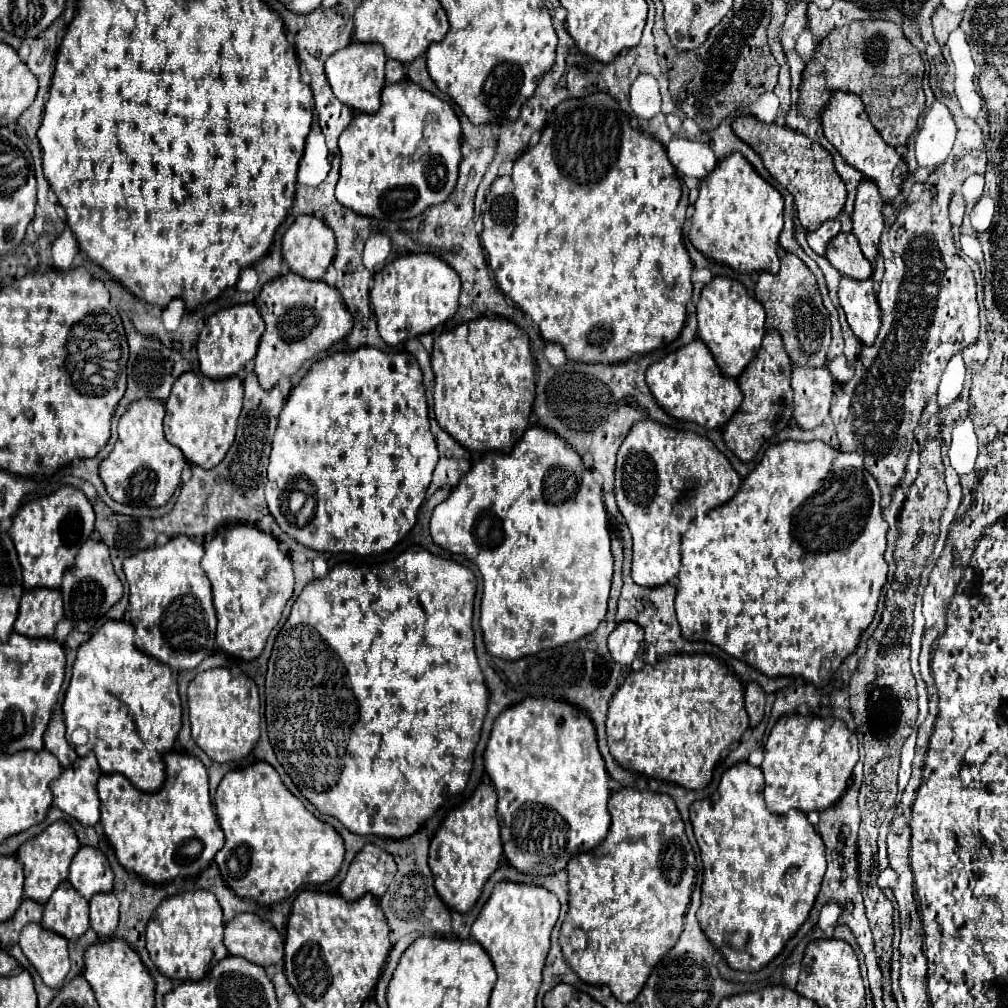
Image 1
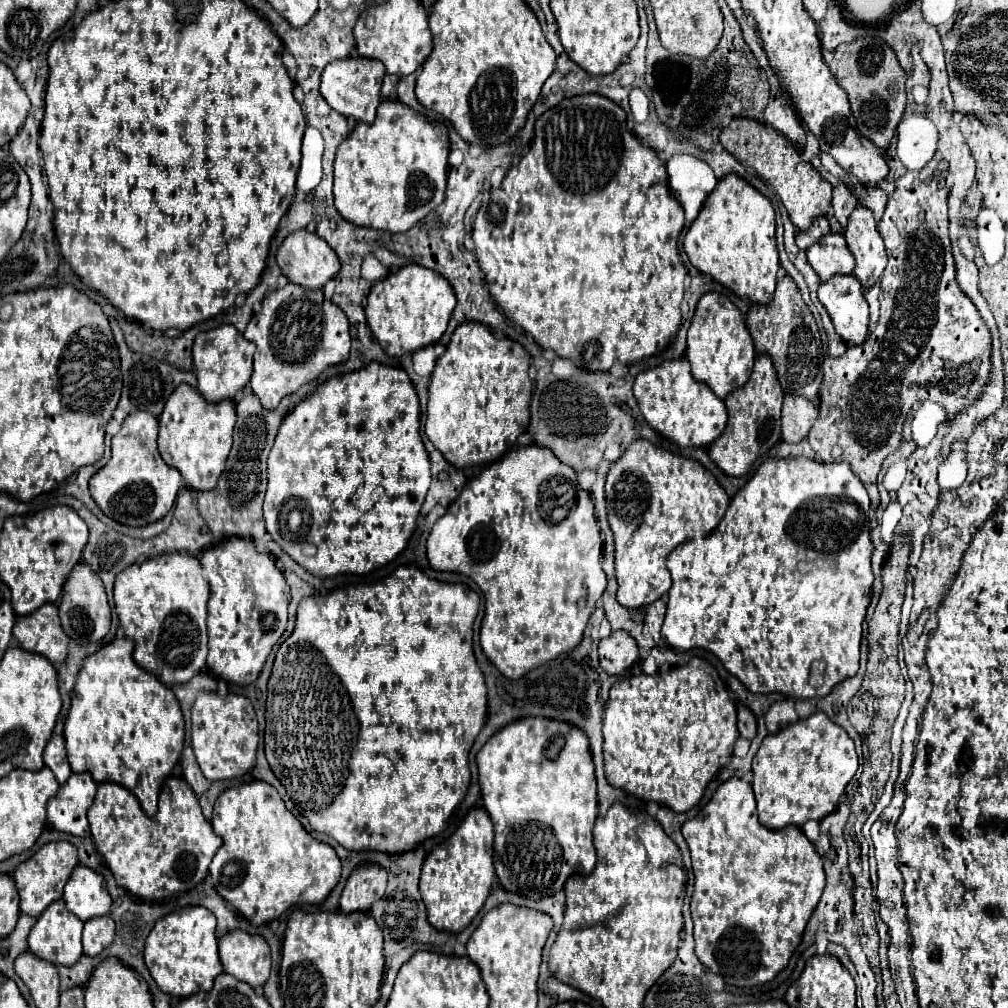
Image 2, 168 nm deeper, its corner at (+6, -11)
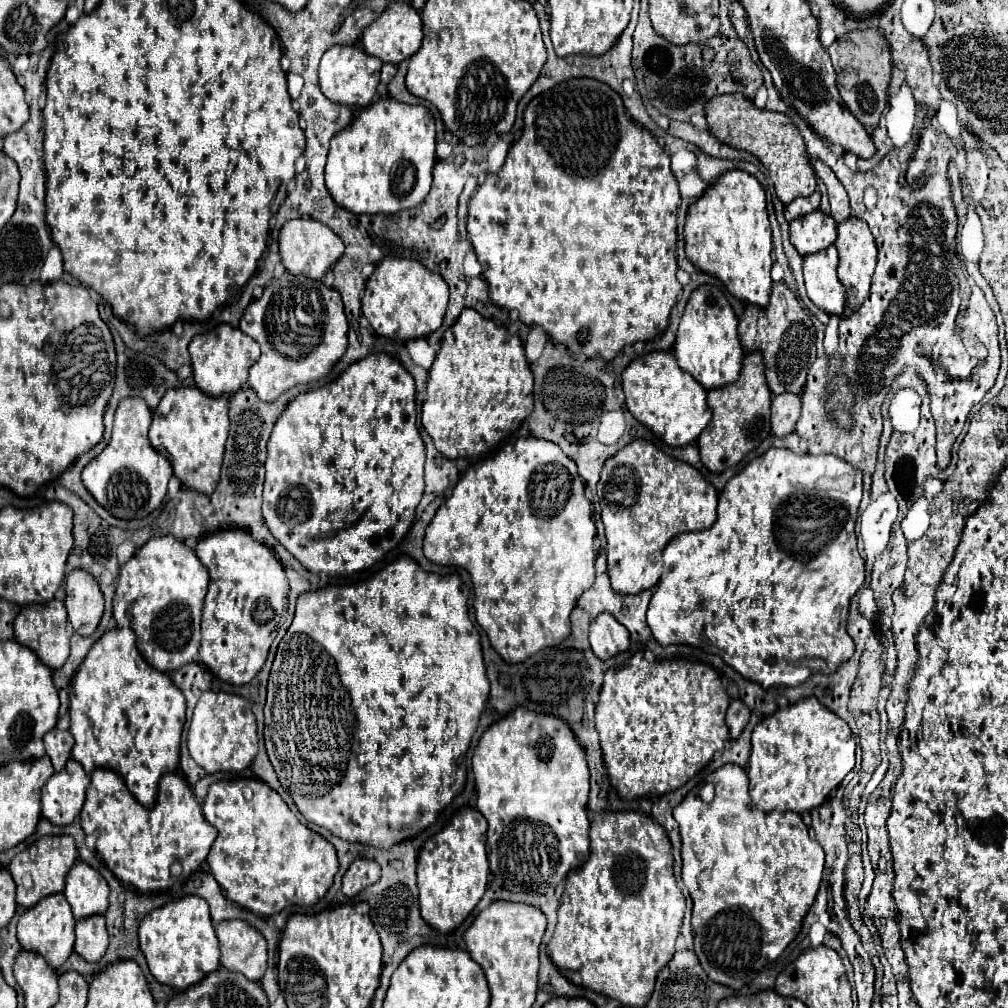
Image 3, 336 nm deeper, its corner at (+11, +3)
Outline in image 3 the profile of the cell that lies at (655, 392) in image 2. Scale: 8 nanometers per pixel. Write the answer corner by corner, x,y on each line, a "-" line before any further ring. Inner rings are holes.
651,352
635,358
623,372
623,392
629,412
669,446
687,446
711,422
707,390
677,364
673,352

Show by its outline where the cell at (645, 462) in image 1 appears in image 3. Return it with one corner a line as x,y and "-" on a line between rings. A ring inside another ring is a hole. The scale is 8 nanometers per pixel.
643,438
605,460
597,494
607,536
607,572
613,590
621,594
653,588
663,570
661,552
667,542
683,532
705,530
717,518
715,486
697,468
667,456

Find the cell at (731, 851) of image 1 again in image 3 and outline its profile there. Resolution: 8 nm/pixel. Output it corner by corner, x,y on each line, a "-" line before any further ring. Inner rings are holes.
727,764
719,770
715,770
713,774
709,774
705,778
705,782
711,782
715,786
715,798
705,804
701,798
699,798
699,792
697,788
691,790
687,794
687,798
673,810
673,818
677,820
679,824
679,832
681,832
681,842
683,842
683,882
693,898
693,922
691,922
691,932
693,932
693,938
695,938
695,952
699,956
699,962
701,966
705,968
707,976
717,982
717,984
725,984
725,986
741,986
745,982
749,982
749,978
739,978
739,976
745,976
747,972
753,972
753,970
759,970
763,968
767,962
775,960
789,944
791,940
799,934
801,930
801,922
805,918
805,914
809,912
813,900
815,900
815,894
817,894
817,888
821,884
821,874
823,874
823,850
821,846
809,836
809,830
807,826
803,824
801,816
791,812
791,810
773,810
773,812
765,812
765,810
759,810
759,808
753,808
751,804
751,796
749,796
749,784
747,784
747,772
741,768
741,766
735,766
735,764

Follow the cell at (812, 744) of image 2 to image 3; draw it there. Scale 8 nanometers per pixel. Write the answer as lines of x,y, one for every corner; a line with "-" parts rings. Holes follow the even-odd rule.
809,696
763,718
753,730
747,784
759,810
809,812
821,806
833,788
855,766
855,740
851,728
817,698

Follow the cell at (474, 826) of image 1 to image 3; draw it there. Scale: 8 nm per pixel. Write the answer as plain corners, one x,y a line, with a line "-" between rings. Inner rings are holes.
461,808
437,836
423,844
417,862
417,886
421,916
429,926
441,932
451,932
471,914
471,910
481,900
489,876
485,834
485,816
477,808

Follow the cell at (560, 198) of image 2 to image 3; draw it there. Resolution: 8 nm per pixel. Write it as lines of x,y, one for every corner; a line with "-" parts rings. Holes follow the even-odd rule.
591,78
567,80
563,84
553,86
551,90
535,96
525,108
525,128
519,142
509,148
507,160
503,168
495,174
489,174
487,180
479,186
475,196
469,202
469,218
467,218
467,232
477,252
479,264
483,266
483,278
489,284
489,298
493,304
515,310
521,322
529,326
541,326
545,334
559,344
565,344
575,356
583,358
601,358
605,362
613,360
617,352
625,344
633,344
639,340
651,340
657,334
663,334
669,324
671,308
675,306
677,294
683,286
677,282
677,258
675,258
675,244
677,244
677,210
681,204
681,194
677,192
677,182
673,180
669,168
669,154
657,144
655,136
649,130
641,130
625,116
625,108
621,96
611,90
607,84

